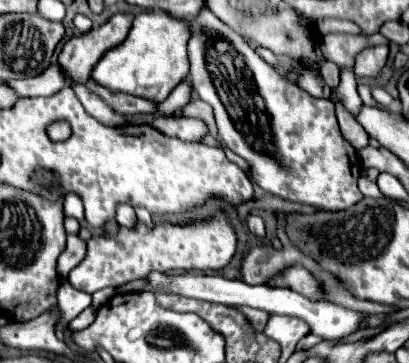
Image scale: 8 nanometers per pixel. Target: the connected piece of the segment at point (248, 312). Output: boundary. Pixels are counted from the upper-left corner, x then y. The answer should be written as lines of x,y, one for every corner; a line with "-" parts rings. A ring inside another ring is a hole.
239,306
235,308
249,318
249,322
253,324
253,328
255,328
257,332
261,332
261,330
265,328
265,324
267,324
267,320
269,320
269,314
267,314
267,312
253,310
253,308
249,308
248,306

